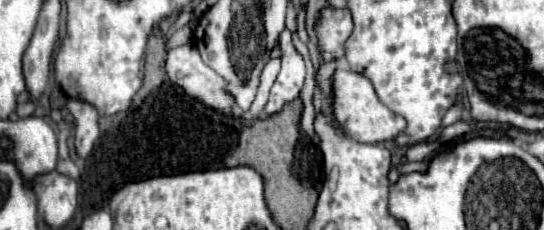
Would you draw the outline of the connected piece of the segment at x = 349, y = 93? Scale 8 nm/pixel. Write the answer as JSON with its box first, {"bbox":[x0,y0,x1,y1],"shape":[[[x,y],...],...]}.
{"bbox":[333,69,407,143],"shape":[[[337,69],[335,77],[333,77],[335,85],[333,85],[333,115],[337,119],[337,123],[341,125],[341,129],[355,141],[359,143],[383,143],[383,141],[391,141],[395,139],[407,125],[407,121],[399,115],[395,115],[389,107],[385,107],[371,81],[355,71],[349,69]]]}

